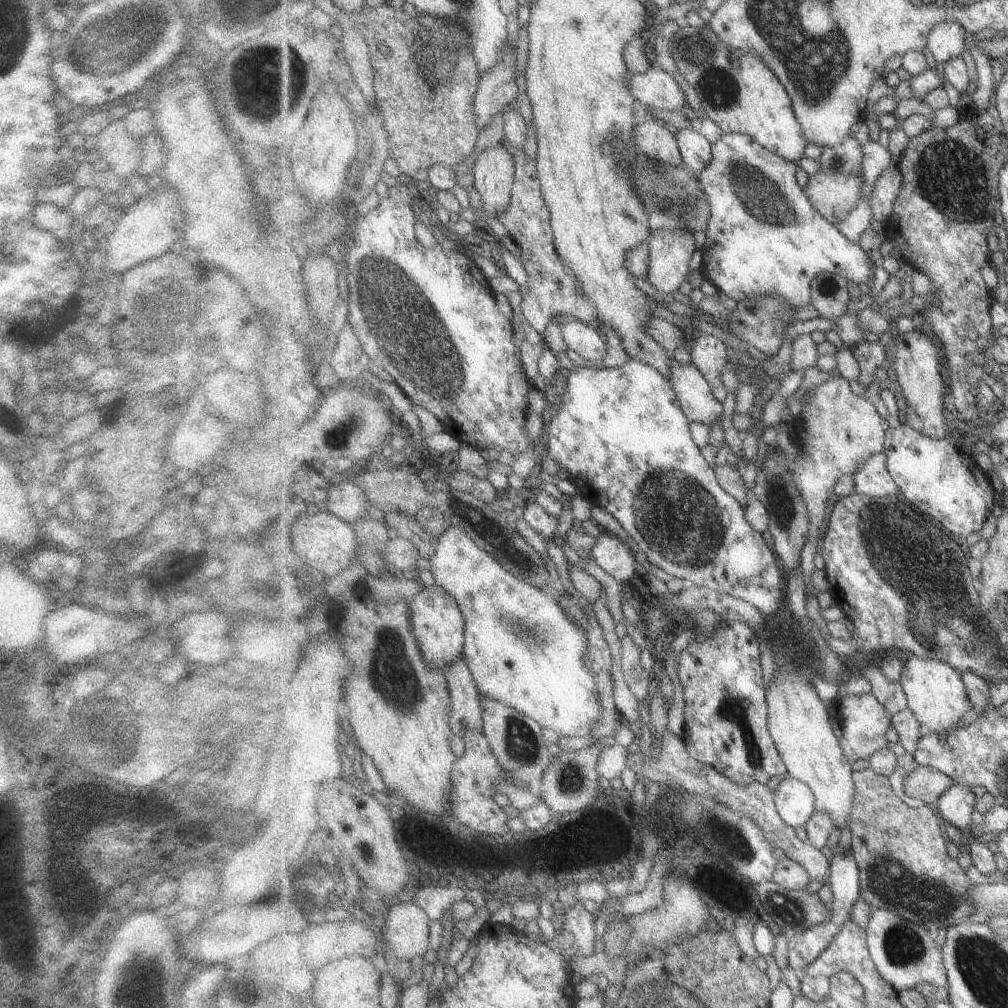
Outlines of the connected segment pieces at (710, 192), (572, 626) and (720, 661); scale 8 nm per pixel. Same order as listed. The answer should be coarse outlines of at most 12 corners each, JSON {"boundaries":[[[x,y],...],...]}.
{"boundaries":[[[722,133],[697,174],[704,279],[737,303],[812,302],[874,263],[798,164]],[[459,526],[435,584],[480,693],[558,736],[601,714],[589,636]],[[723,620],[677,655],[687,751],[737,784],[789,770],[761,640]]]}

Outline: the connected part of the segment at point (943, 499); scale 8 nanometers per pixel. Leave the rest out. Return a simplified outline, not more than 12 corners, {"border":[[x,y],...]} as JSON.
{"border":[[887,430],[899,495],[954,536],[995,506],[986,464],[952,438]]}

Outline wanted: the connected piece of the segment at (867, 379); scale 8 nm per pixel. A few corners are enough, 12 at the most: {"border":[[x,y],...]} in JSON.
{"border":[[881,342],[853,348],[861,368],[859,383],[868,389],[885,363]]}

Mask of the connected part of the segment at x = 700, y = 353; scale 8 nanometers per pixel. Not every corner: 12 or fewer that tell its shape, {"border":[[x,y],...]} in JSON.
{"border":[[700,332],[692,362],[705,374],[713,395],[725,402],[721,380],[728,368],[723,340]]}

